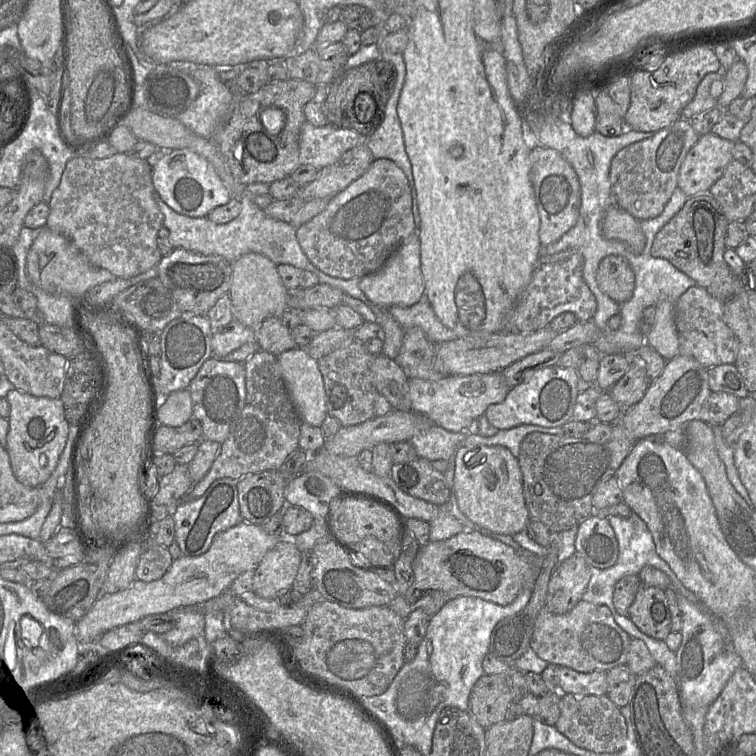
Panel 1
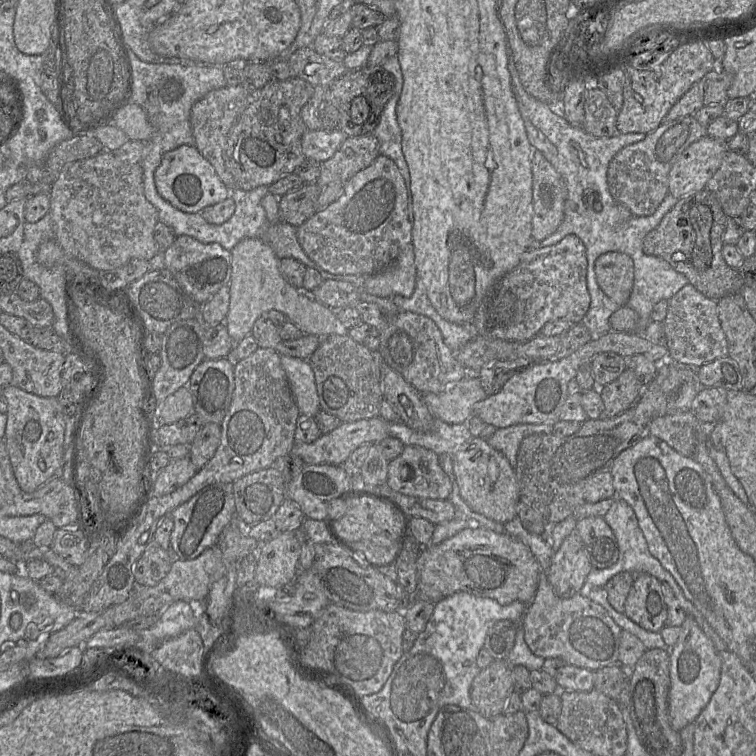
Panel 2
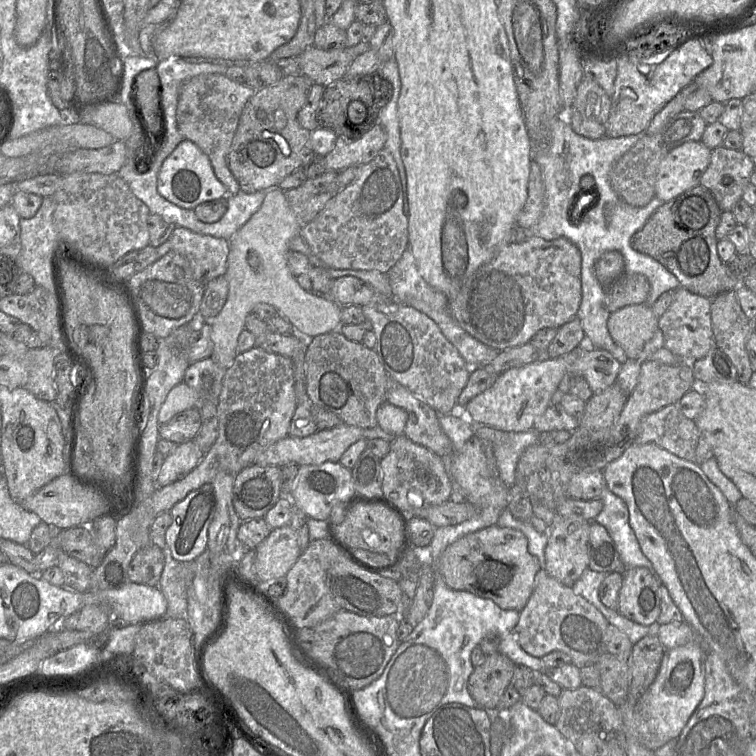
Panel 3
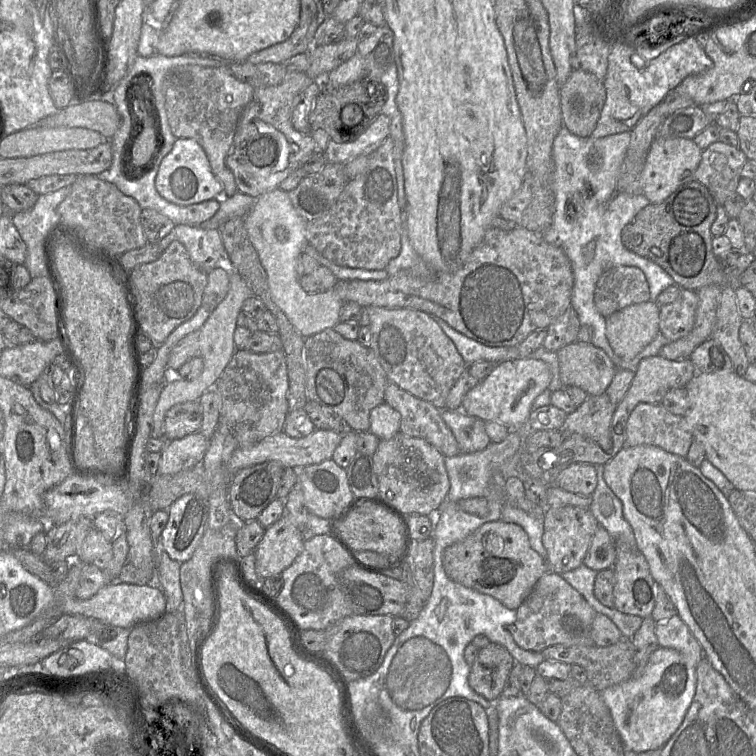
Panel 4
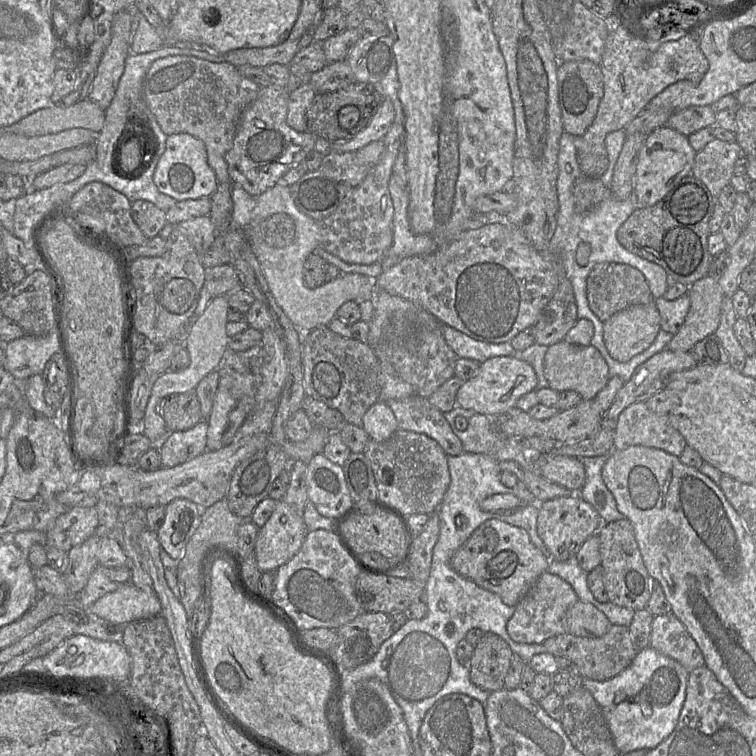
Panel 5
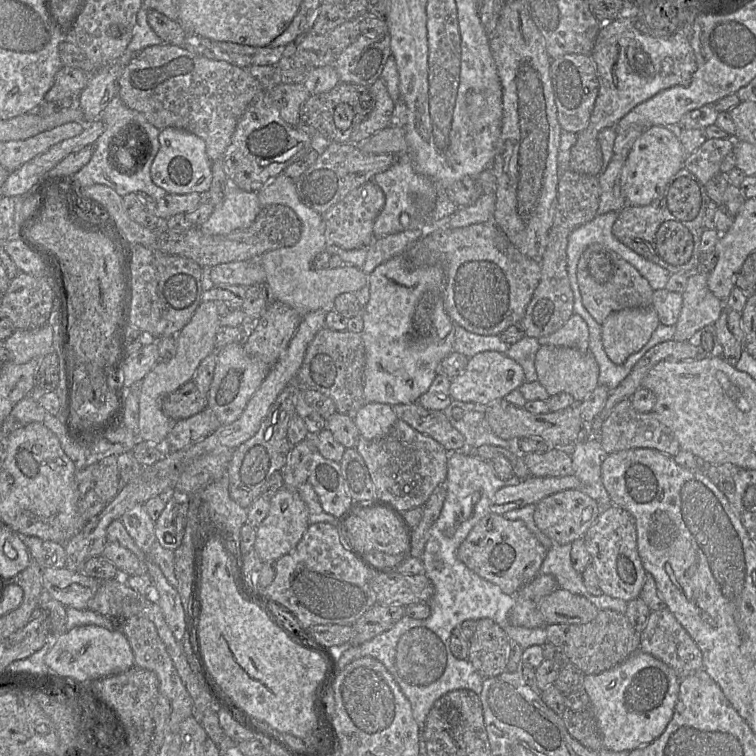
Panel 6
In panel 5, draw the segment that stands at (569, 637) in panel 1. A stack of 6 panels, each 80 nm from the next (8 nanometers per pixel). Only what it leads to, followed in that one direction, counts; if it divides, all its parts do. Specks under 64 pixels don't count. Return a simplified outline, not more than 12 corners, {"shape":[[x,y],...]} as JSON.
{"shape":[[543,573],[516,605],[506,630],[515,642],[567,633],[579,600]]}

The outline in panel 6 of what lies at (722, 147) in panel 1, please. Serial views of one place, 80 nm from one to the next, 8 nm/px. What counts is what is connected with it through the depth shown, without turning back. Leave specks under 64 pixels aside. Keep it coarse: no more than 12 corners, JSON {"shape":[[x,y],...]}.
{"shape":[[652,126],[624,159],[621,190],[646,206],[684,167],[676,128]]}

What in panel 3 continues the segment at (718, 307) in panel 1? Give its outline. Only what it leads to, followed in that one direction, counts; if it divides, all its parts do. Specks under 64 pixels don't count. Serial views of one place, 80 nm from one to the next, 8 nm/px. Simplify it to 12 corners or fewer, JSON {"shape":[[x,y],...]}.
{"shape":[[679,287],[658,319],[664,347],[691,363],[717,347],[711,299]]}

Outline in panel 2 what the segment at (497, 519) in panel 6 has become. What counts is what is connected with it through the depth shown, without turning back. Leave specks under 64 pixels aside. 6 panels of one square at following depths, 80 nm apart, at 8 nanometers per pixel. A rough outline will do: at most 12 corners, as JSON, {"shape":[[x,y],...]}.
{"shape":[[508,533],[424,547],[413,600],[528,605],[540,565]]}

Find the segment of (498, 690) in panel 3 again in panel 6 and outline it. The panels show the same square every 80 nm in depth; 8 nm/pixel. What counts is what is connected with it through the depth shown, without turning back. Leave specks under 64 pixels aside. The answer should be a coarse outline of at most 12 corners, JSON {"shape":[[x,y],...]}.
{"shape":[[476,622],[467,660],[483,678],[506,670],[510,638]]}

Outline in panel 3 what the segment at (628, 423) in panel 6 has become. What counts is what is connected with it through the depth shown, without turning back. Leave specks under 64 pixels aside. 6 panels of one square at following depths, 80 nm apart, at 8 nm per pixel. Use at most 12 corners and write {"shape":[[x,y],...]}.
{"shape":[[675,403],[641,421],[635,443],[695,461],[695,421]]}

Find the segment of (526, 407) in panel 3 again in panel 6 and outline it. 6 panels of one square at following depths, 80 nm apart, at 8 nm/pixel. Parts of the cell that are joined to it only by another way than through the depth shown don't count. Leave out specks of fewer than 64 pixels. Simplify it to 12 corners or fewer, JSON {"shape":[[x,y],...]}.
{"shape":[[505,353],[470,358],[452,379],[454,401],[487,406],[524,382]]}

